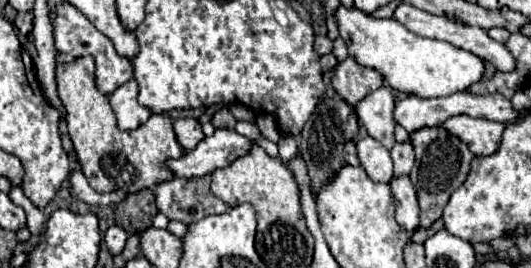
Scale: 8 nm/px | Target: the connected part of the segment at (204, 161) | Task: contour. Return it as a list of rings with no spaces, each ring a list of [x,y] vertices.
[[[215,129],[215,135],[205,137],[193,151],[187,151],[179,159],[171,159],[167,165],[175,177],[203,177],[219,167],[233,163],[251,151],[253,141],[239,135],[235,129]]]

